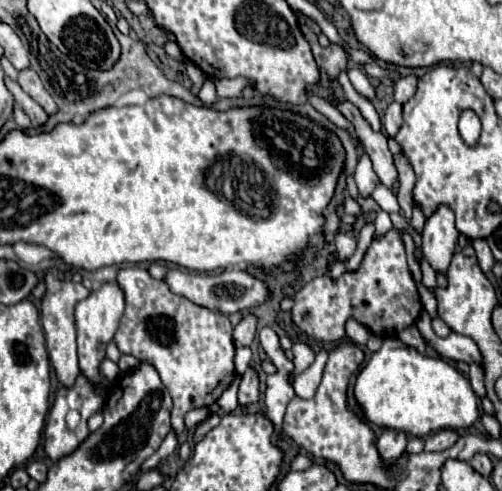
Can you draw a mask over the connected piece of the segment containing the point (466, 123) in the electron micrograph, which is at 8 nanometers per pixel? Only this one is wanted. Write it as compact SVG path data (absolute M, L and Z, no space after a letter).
M463 110L461 118L459 118L459 132L463 136L463 140L467 144L475 144L475 140L479 140L479 132L481 132L481 122L479 116L473 110Z

